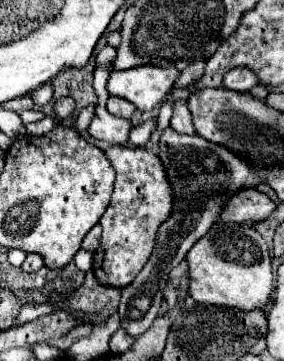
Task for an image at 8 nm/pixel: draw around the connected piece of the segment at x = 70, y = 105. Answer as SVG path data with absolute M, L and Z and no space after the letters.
M61 98L57 104L55 104L55 112L61 116L61 118L67 118L73 114L73 108L75 108L75 102L71 98Z

